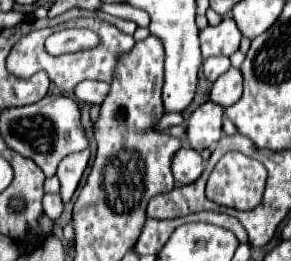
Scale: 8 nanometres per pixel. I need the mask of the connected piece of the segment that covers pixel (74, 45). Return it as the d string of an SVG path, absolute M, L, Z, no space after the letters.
M60 30L46 40L50 54L75 53L98 44L98 36L90 30Z

